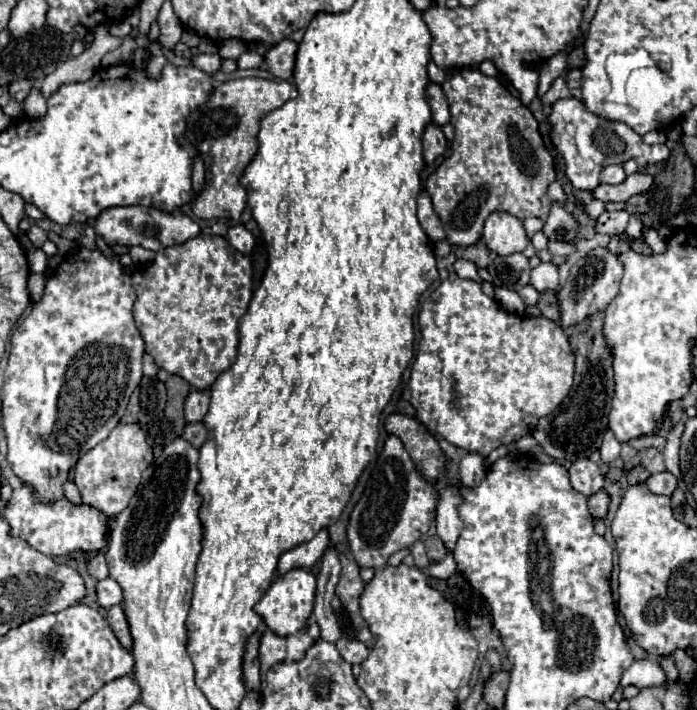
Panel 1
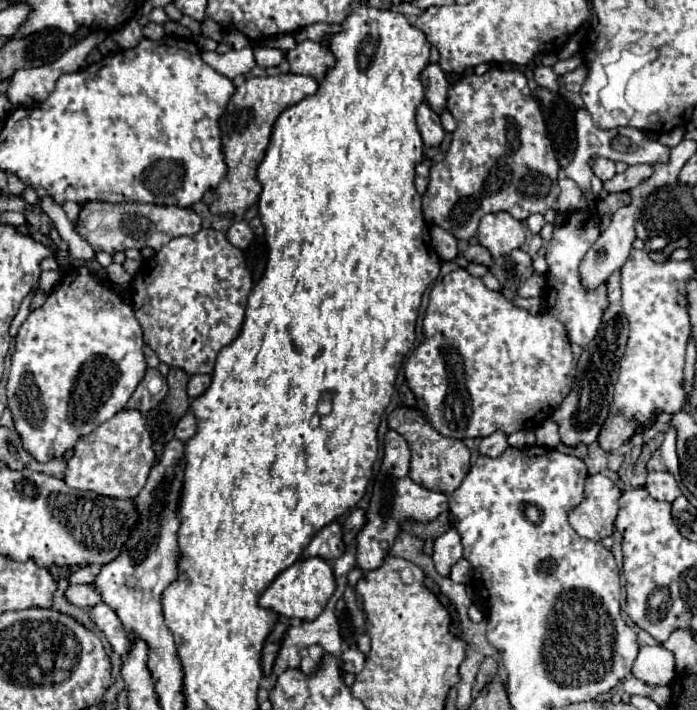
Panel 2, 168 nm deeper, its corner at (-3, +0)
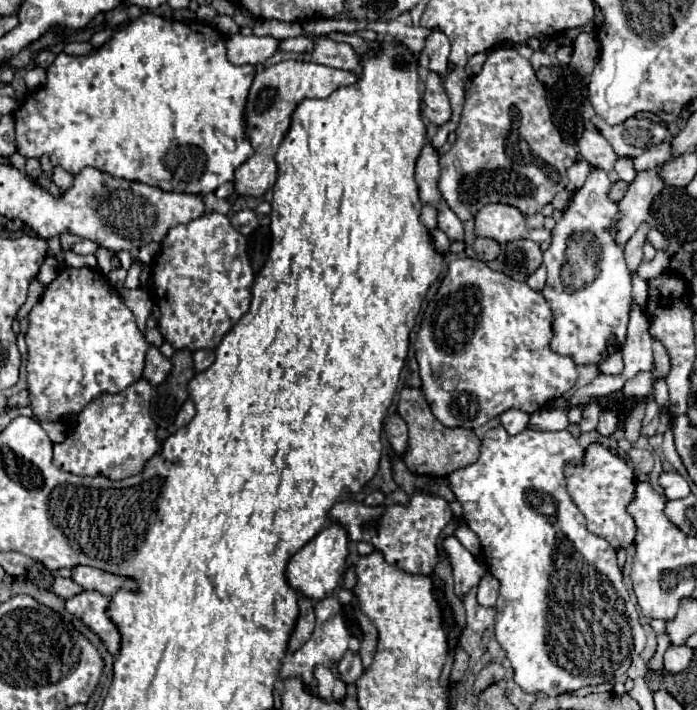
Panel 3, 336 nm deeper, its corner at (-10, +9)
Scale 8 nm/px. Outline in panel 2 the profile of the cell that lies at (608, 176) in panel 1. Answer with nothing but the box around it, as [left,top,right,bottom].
[591,158,615,182]

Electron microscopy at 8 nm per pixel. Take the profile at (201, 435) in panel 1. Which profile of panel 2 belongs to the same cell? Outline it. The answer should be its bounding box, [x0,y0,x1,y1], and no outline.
[175,412,197,442]

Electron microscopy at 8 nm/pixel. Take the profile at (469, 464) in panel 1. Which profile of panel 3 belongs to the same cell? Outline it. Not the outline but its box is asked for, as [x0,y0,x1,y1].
[500,409,530,435]

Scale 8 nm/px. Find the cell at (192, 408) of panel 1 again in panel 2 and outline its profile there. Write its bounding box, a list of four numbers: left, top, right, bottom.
[187,374,211,398]

